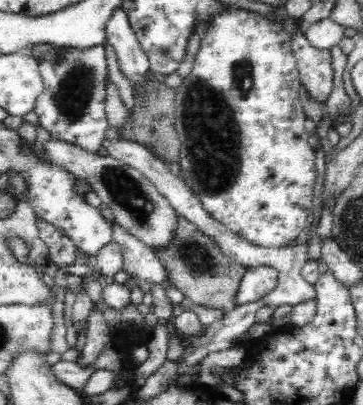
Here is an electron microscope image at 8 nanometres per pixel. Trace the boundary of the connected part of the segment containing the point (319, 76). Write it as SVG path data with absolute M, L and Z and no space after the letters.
M300 29L291 37L291 47L294 49L301 84L307 87L315 101L325 101L333 85L329 49L313 47Z

